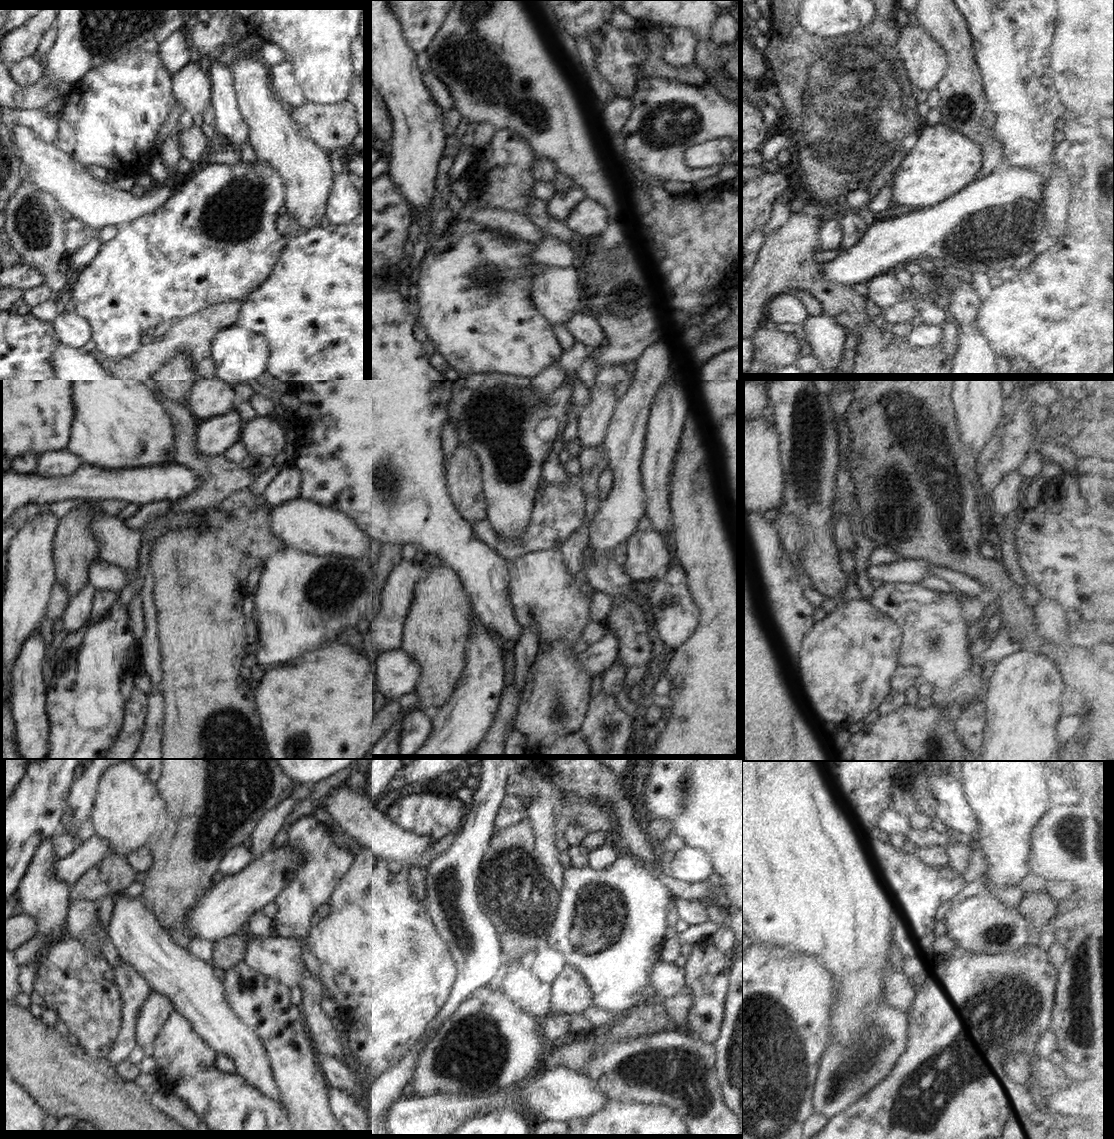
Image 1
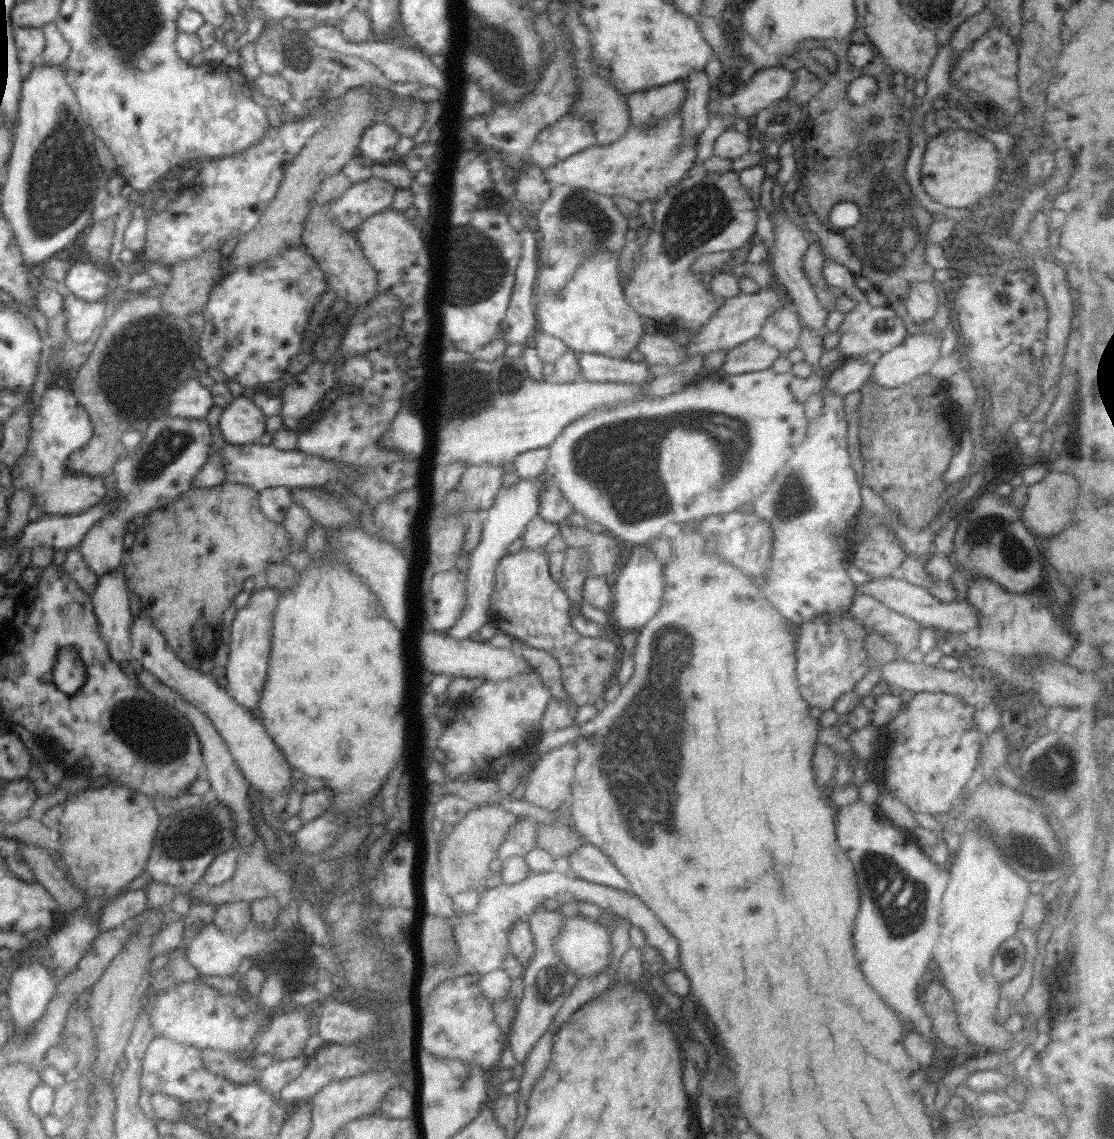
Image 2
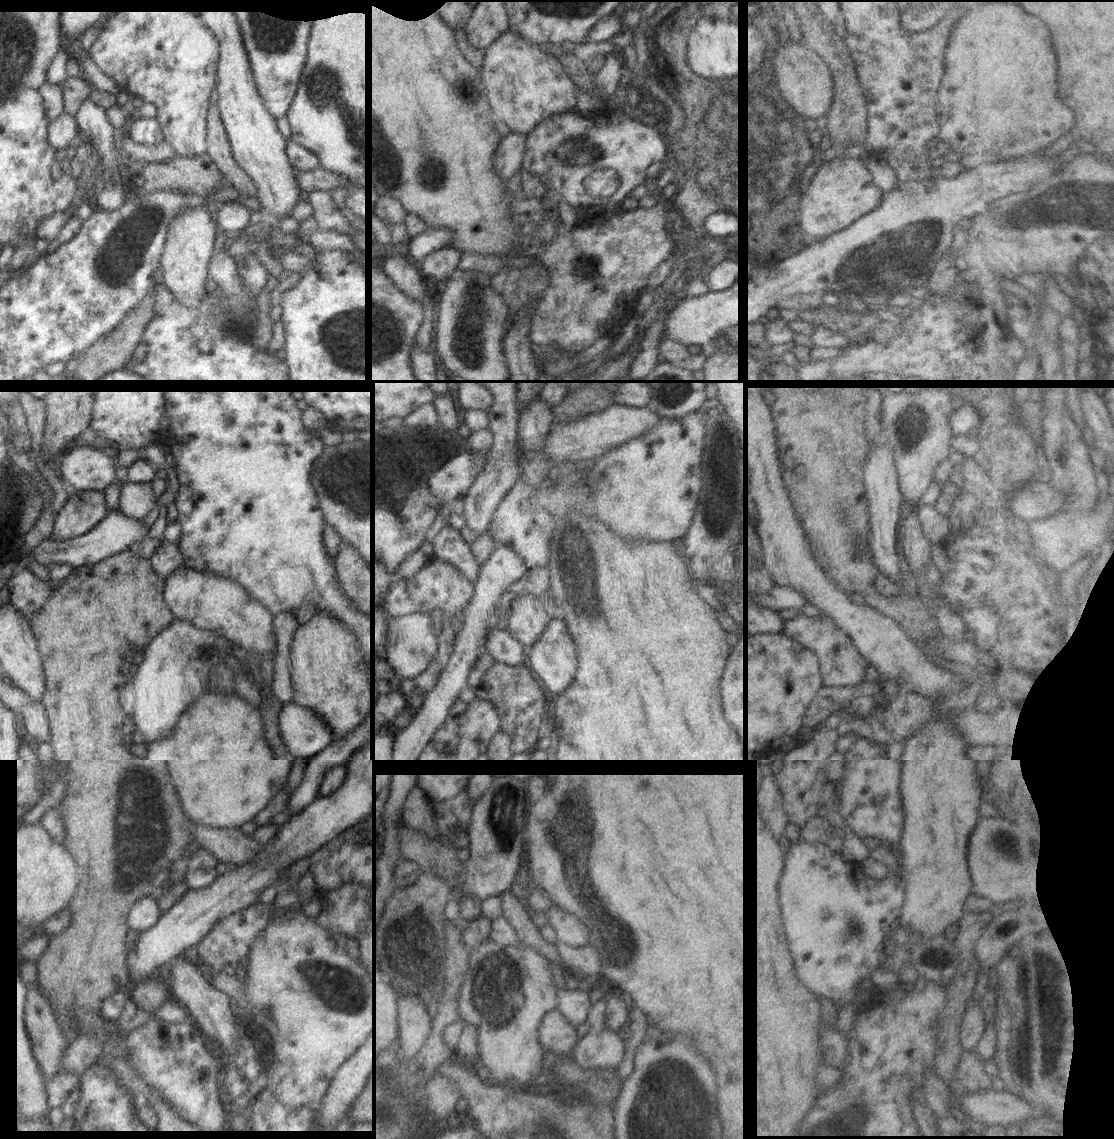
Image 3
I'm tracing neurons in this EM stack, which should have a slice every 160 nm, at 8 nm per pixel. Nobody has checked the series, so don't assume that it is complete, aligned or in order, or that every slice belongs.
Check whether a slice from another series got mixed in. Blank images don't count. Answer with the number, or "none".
none

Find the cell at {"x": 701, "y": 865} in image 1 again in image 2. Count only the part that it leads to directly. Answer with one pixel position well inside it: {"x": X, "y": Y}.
{"x": 588, "y": 863}

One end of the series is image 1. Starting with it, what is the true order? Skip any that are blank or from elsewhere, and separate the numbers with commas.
1, 3, 2

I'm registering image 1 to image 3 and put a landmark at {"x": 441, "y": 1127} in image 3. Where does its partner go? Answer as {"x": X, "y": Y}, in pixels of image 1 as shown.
{"x": 532, "y": 1065}

